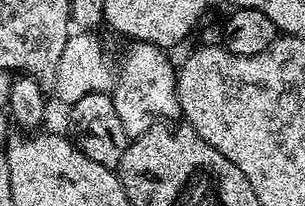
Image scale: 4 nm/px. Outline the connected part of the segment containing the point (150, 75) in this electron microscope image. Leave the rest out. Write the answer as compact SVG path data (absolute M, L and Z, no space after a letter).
M135 41L130 47L121 68L118 68L118 79L111 95L114 108L122 120L122 128L126 128L128 135L135 136L157 125L159 120L174 120L181 113L177 99L177 71L167 57L169 55L148 42Z

